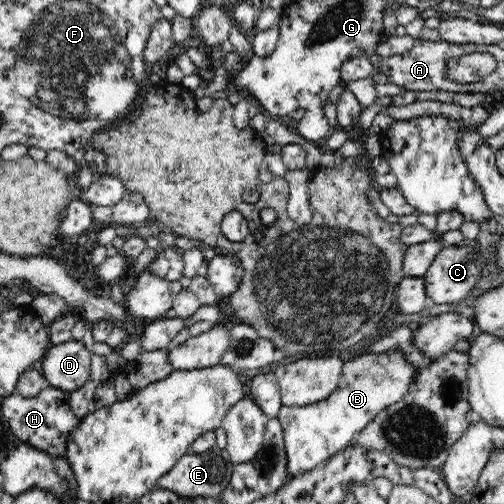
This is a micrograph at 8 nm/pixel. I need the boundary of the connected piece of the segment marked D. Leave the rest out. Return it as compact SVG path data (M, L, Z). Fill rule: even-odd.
M82 341L51 345L39 368L50 386L72 392L90 378L91 353Z

